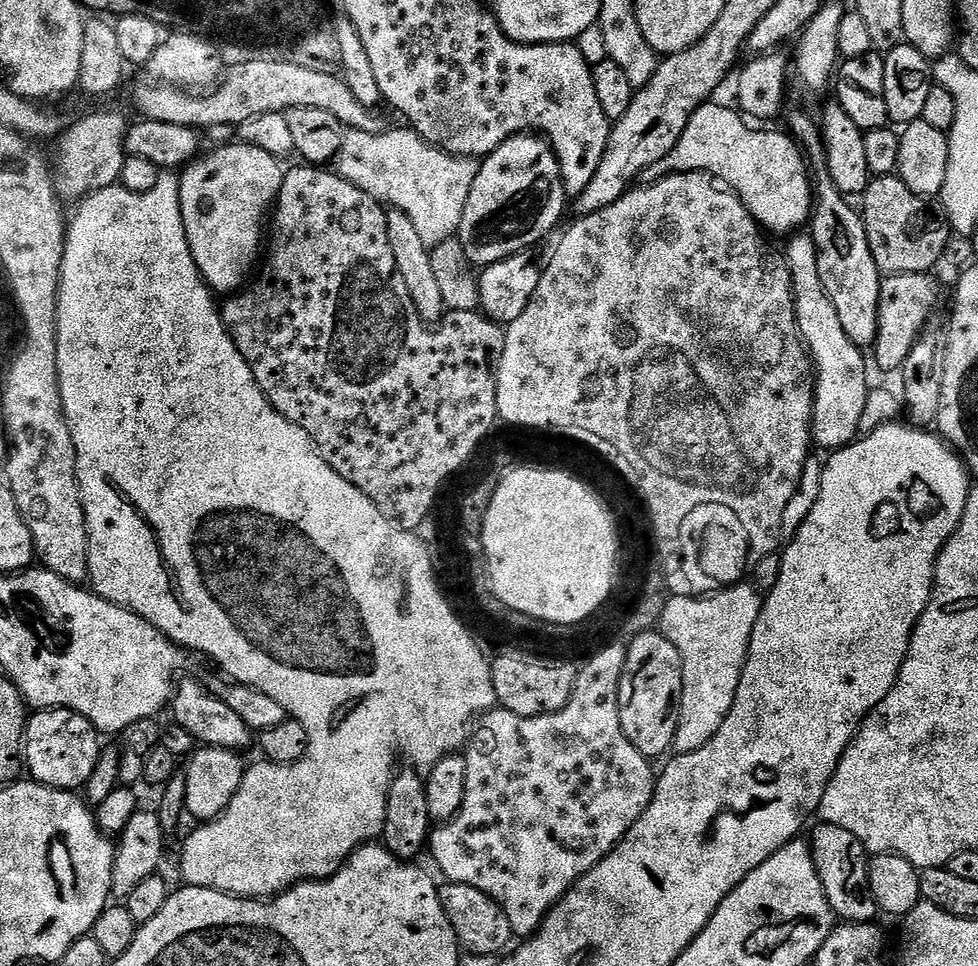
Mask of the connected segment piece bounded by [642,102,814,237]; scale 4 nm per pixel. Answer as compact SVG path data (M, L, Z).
M709 102L694 110L686 130L682 130L682 138L678 138L678 146L674 146L674 150L670 150L670 154L666 154L662 162L654 162L654 166L644 171L643 183L653 184L662 178L673 176L675 172L708 172L735 192L742 206L750 210L750 214L765 233L777 232L780 236L785 235L784 237L799 233L803 229L800 227L803 224L805 227L811 221L814 207L814 180L801 145L784 130L759 132L747 124L749 121L735 107L727 108L724 104L716 103Z

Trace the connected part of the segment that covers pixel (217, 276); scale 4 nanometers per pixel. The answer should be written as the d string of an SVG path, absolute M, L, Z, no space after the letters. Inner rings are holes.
M233 142L211 151L179 173L182 222L200 277L213 293L232 294L253 275L252 263L256 251L261 251L266 221L282 190L285 169L280 168L277 157L253 144Z

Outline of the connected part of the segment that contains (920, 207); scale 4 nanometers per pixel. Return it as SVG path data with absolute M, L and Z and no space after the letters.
M893 174L875 177L864 192L862 203L864 229L870 242L870 254L874 254L874 262L879 266L881 273L893 276L933 271L932 267L943 258L944 251L948 248L948 239L953 239L954 236L952 226L948 223L948 215L935 199L914 194L900 181L899 176Z

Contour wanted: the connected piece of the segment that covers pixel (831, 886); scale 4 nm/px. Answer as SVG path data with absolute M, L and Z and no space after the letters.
M820 822L817 825L810 835L812 857L832 911L841 921L849 924L873 923L881 911L876 899L868 891L869 852L862 846L862 842L858 842L858 838L854 838L854 834L850 834L850 830L842 830L842 826L837 824Z

